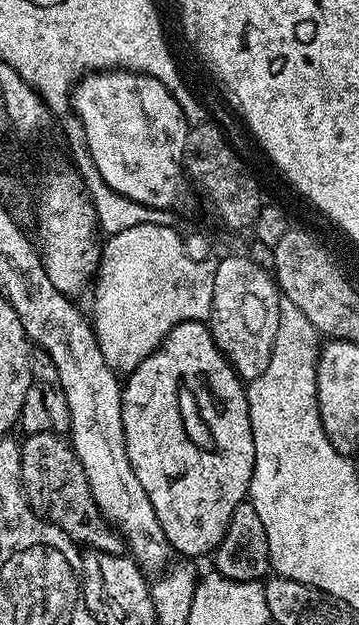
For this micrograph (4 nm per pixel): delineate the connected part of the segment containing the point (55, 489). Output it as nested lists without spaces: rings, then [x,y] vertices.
[[[50,430],[25,436],[20,445],[23,462],[21,485],[34,512],[59,526],[59,530],[63,530],[63,534],[78,546],[103,550],[103,554],[122,555],[127,545],[120,532],[114,529],[99,510],[91,494],[87,474],[77,455],[73,453],[72,443]]]

